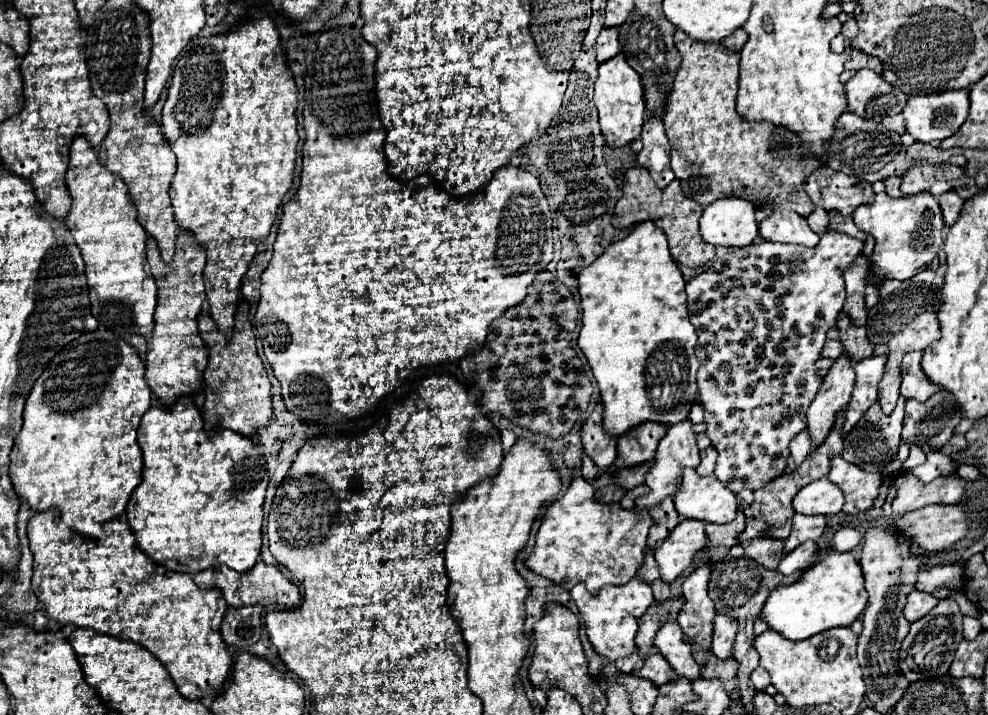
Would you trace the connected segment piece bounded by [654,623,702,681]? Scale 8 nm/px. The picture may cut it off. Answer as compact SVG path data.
M678 623L662 625L654 637L654 647L664 655L670 667L690 681L700 679L702 665L698 665L690 653L690 643L684 639L684 631Z

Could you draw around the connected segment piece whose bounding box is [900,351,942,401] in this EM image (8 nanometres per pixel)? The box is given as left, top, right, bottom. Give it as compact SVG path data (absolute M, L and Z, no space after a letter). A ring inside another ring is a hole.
M910 351L904 355L902 359L902 387L900 387L900 395L904 395L906 399L918 399L918 401L926 401L930 399L936 391L940 391L942 387L932 383L924 371L922 371L922 353L920 351Z

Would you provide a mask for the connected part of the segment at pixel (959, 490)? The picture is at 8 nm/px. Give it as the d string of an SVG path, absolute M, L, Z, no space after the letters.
M908 471L898 479L898 493L894 499L894 515L904 515L908 511L920 509L929 504L958 504L964 495L966 479L958 475L936 477L930 483L922 483L908 475Z

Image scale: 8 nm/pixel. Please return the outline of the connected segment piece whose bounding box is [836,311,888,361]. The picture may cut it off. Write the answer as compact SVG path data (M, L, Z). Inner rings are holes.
M842 311L838 317L838 329L840 329L840 341L844 345L844 351L852 357L852 361L860 361L870 355L886 355L888 349L884 345L870 343L866 335L866 327L856 327L852 319Z

